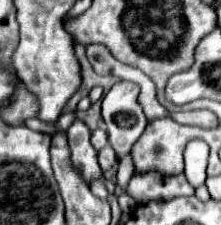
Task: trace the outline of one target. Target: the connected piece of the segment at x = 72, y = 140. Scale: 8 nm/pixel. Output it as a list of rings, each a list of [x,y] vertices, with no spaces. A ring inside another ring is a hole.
[[[75,119],[73,125],[67,129],[67,137],[73,163],[77,167],[85,167],[83,177],[87,183],[91,183],[101,173],[101,167],[97,163],[97,151],[91,145],[91,129],[81,119]]]

